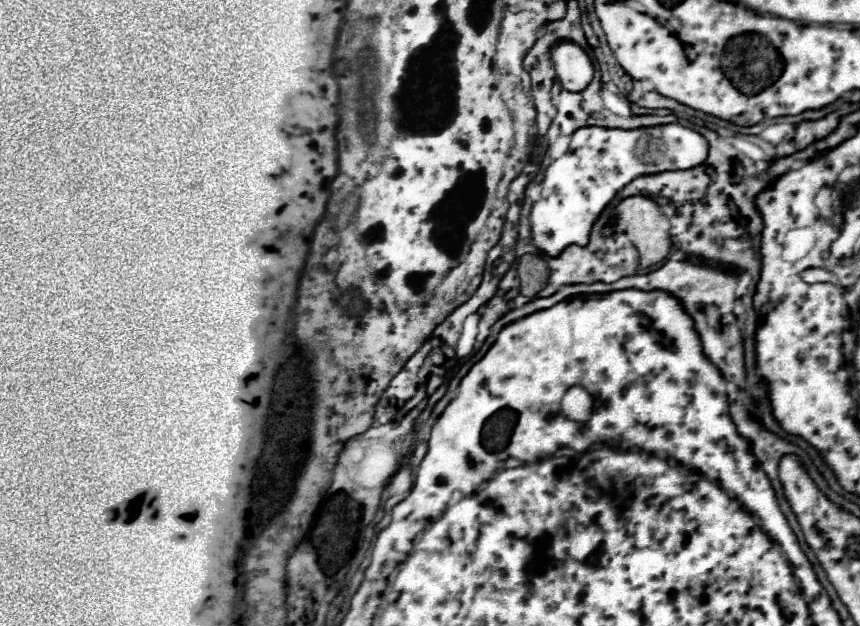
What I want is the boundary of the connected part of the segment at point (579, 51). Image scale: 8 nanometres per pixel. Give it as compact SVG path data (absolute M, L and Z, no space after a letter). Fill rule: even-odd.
M560 39L550 47L550 61L558 71L558 79L566 91L584 91L594 77L588 53L574 41Z

